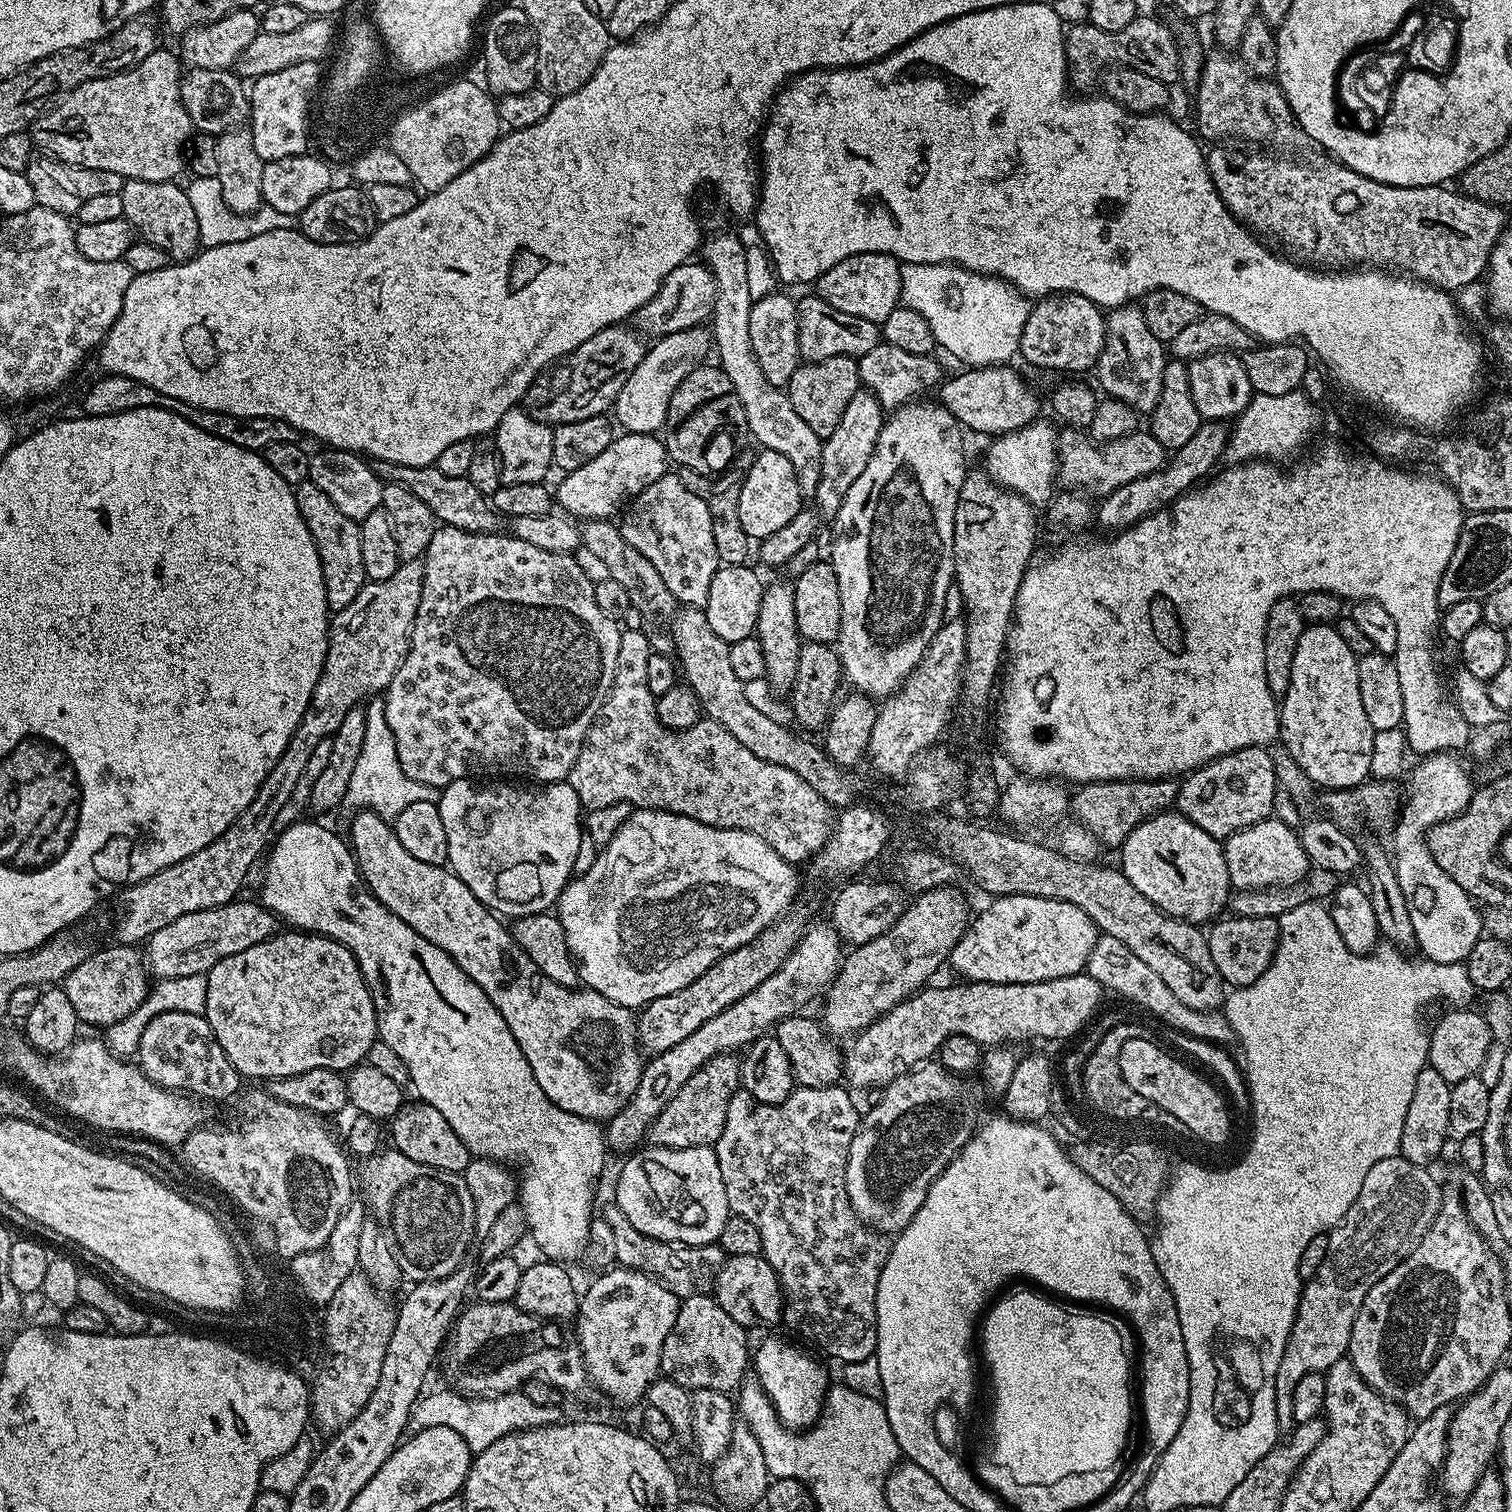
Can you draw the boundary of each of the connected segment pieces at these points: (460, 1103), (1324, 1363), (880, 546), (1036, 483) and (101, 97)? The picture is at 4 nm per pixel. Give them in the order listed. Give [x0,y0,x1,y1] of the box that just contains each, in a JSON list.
[[258,818,606,1262],[1274,1154,1442,1429],[830,399,966,698],[983,418,1057,506],[30,47,194,182]]

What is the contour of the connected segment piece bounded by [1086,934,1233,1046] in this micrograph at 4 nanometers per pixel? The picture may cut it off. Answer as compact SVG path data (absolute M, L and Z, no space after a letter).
M1097 935L1094 950L1090 950L1086 975L1097 980L1101 989L1108 991L1109 988L1110 991L1125 996L1130 1003L1145 1008L1150 1015L1157 1016L1164 1024L1169 1024L1172 1027L1170 1029L1177 1033L1215 1041L1221 1046L1227 1045L1227 1040L1233 1039L1232 1027L1224 1017L1223 1011L1203 1012L1188 1008L1186 1002L1180 1001L1174 994L1174 990L1170 990L1170 986L1166 986L1166 982L1162 982L1162 978L1158 978L1158 974L1154 974L1154 970L1150 970L1150 966L1146 966L1146 962L1142 962L1142 958L1134 954L1134 950L1130 950L1130 946L1118 942L1118 938Z

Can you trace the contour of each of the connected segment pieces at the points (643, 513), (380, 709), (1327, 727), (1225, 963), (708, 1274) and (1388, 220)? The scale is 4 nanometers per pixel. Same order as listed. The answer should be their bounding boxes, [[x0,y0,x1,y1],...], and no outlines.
[[620,474,721,609],[346,698,441,818],[1279,624,1376,790],[1207,915,1280,988],[602,1206,726,1298],[1206,146,1506,290]]

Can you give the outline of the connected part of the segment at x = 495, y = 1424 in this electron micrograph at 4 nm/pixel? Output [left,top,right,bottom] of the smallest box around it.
[412,1390,558,1454]

